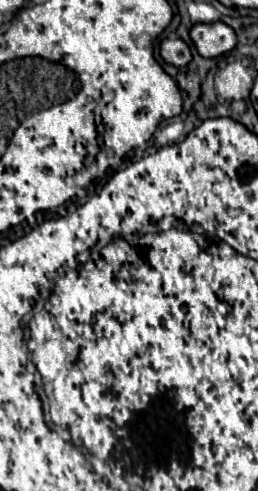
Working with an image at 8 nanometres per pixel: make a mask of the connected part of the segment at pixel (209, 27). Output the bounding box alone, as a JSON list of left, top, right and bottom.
[190,23,236,57]

